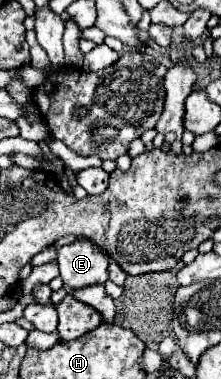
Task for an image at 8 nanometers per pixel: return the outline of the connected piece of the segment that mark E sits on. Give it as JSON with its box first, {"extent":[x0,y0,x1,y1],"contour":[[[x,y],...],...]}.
{"extent":[58,238,110,288],"contour":[[[80,238],[58,250],[60,278],[66,288],[84,288],[104,284],[108,280],[110,258],[102,254],[90,240]]]}

